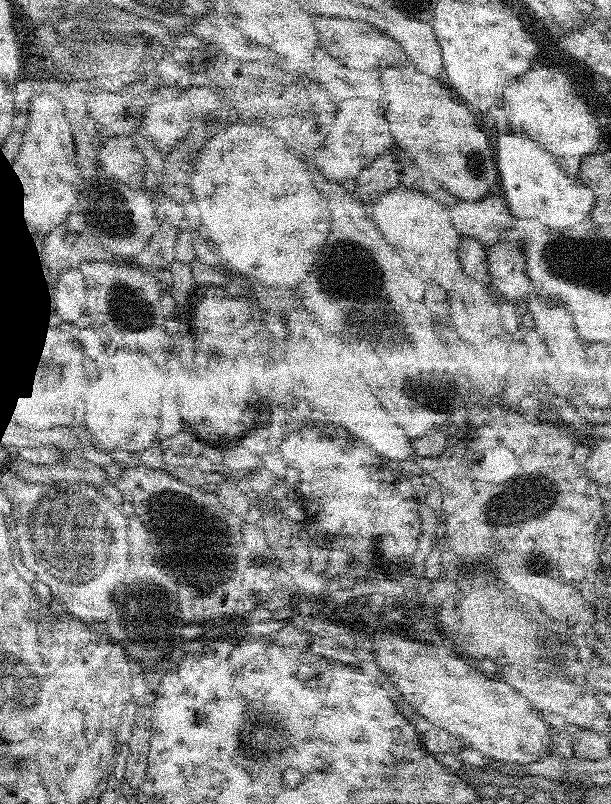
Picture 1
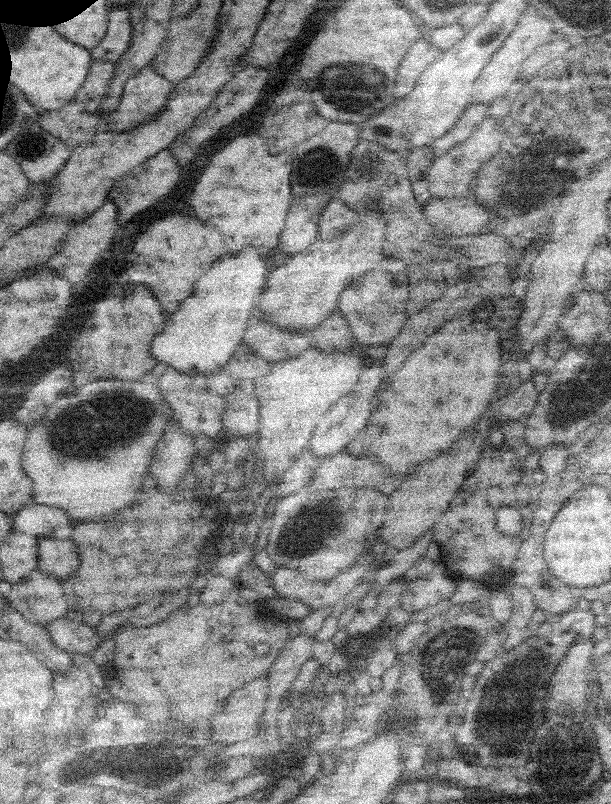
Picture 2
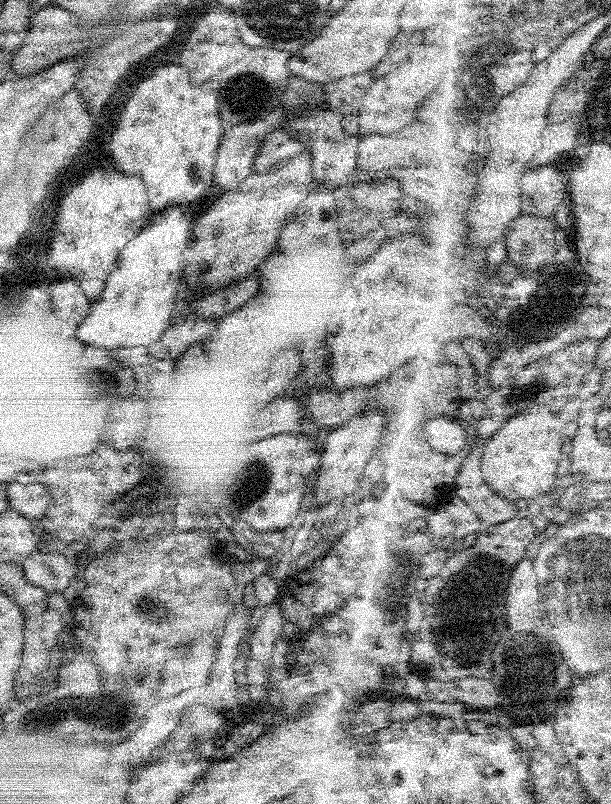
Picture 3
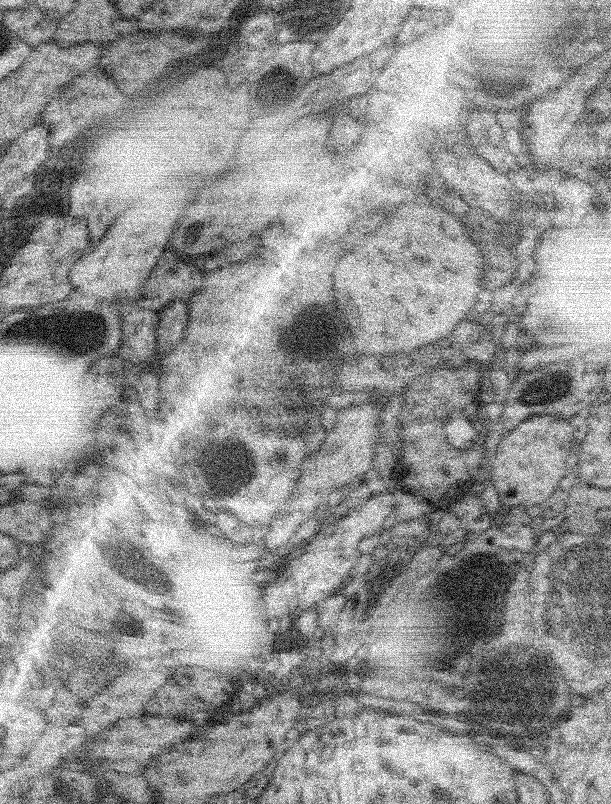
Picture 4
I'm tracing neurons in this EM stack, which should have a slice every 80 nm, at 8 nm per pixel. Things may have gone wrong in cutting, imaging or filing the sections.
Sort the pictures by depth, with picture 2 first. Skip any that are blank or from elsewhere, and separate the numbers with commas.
2, 3, 4, 1

